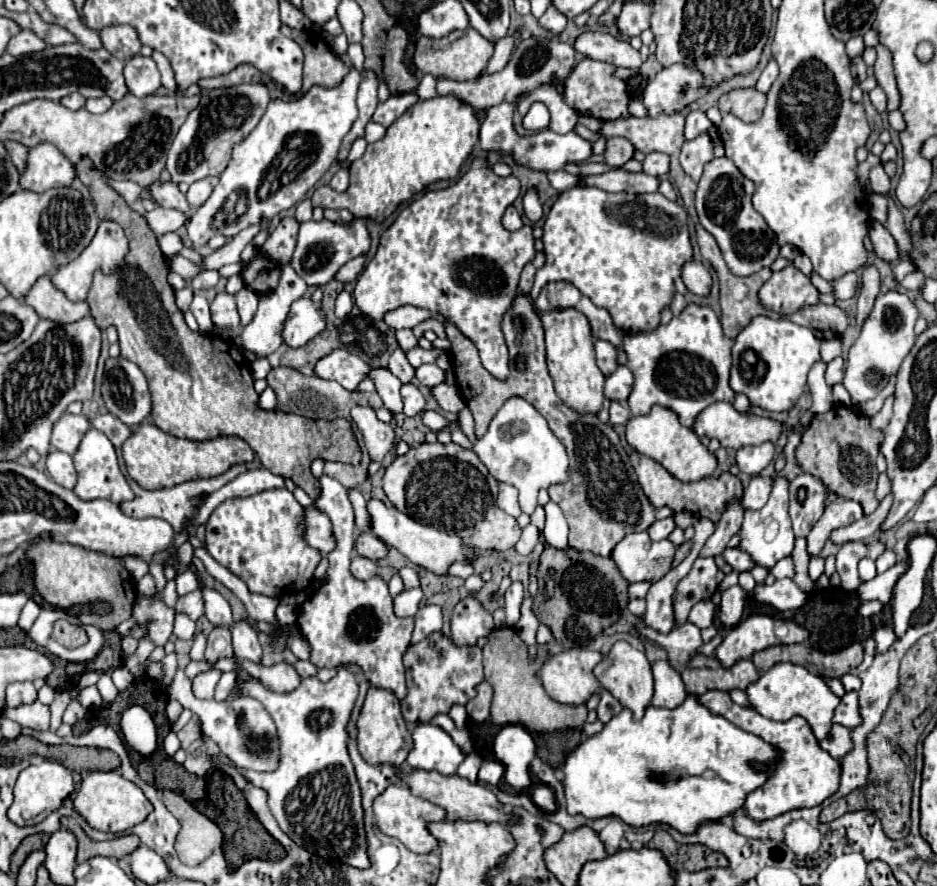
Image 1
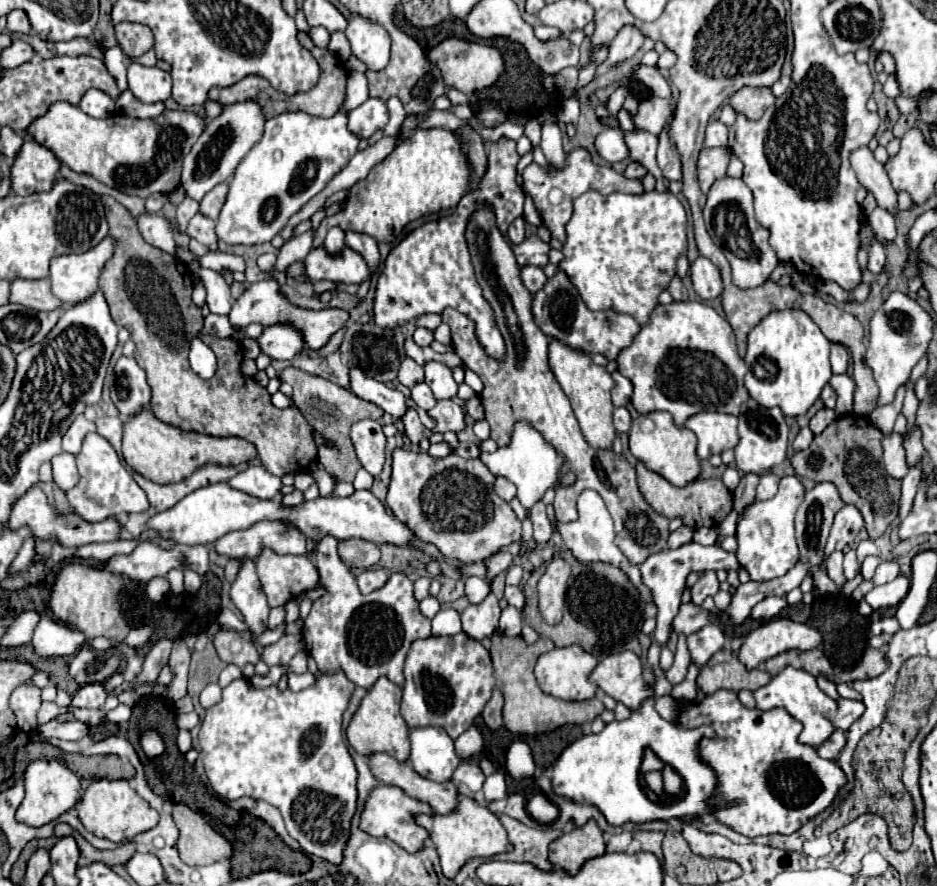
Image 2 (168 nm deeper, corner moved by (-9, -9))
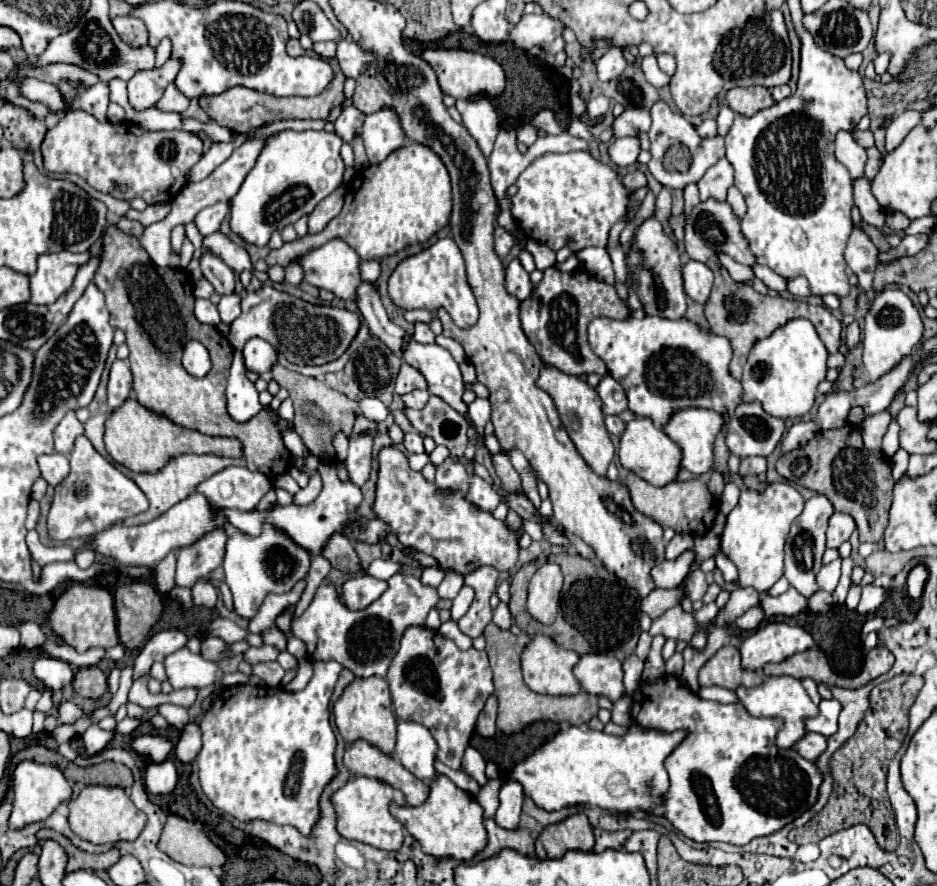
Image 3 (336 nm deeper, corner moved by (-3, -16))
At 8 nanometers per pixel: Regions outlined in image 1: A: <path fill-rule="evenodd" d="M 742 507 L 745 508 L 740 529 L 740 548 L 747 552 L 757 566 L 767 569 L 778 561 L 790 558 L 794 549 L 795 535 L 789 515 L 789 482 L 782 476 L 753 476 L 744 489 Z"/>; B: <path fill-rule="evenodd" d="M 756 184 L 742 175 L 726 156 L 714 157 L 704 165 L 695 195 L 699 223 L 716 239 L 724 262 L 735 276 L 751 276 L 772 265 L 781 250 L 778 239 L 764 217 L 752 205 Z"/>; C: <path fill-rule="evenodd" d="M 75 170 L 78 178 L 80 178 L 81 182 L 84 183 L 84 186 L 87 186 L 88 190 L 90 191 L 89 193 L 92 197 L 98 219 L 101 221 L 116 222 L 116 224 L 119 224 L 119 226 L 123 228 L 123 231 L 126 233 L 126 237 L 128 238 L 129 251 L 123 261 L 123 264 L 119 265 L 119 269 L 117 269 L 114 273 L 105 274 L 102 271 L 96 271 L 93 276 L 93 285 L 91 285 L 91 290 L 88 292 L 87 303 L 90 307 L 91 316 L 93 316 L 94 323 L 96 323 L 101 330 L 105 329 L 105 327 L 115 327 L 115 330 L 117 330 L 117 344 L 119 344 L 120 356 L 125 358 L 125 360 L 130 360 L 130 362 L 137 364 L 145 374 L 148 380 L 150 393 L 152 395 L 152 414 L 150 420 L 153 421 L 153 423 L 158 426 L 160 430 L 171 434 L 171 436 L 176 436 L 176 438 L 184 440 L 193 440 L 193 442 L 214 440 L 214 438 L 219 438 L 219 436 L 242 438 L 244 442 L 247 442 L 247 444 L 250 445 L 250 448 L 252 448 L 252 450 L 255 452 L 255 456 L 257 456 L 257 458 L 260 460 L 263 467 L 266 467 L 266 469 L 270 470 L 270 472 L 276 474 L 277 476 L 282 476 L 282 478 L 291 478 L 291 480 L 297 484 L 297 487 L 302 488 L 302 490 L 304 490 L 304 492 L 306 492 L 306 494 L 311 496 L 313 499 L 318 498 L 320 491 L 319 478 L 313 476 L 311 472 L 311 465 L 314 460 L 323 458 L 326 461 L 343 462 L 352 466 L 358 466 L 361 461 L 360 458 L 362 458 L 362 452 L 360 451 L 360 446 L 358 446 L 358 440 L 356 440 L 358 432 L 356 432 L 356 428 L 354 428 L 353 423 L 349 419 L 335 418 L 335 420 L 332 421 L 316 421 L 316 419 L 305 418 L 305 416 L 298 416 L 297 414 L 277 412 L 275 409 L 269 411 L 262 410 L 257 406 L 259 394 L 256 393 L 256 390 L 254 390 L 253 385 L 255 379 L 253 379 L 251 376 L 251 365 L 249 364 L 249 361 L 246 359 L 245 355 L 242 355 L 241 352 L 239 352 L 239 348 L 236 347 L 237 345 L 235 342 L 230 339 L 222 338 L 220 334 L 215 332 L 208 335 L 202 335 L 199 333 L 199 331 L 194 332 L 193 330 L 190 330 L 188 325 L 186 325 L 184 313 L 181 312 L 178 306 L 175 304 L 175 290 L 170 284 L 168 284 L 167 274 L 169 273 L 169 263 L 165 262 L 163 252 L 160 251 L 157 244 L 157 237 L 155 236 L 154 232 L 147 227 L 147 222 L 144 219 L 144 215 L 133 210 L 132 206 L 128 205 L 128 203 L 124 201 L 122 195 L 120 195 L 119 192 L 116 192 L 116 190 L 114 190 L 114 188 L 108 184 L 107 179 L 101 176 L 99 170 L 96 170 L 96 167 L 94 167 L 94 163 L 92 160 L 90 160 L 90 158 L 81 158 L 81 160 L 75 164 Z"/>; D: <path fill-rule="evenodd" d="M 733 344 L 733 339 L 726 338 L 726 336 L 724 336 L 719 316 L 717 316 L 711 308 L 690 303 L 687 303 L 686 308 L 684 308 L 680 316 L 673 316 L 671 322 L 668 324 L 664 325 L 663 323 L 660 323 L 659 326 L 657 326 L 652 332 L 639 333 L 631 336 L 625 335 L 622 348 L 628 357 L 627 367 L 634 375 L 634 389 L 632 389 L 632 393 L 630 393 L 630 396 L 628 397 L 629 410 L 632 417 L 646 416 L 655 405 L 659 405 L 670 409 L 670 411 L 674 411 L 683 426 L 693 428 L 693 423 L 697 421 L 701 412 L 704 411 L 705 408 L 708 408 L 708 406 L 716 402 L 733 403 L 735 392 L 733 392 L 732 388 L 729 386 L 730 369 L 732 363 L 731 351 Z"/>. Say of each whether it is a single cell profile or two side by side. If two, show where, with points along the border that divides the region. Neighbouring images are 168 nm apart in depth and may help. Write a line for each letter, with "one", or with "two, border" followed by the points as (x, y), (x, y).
A: two, border (774, 476), (770, 493), (763, 506), (757, 509), (745, 510)
B: one
C: one
D: one

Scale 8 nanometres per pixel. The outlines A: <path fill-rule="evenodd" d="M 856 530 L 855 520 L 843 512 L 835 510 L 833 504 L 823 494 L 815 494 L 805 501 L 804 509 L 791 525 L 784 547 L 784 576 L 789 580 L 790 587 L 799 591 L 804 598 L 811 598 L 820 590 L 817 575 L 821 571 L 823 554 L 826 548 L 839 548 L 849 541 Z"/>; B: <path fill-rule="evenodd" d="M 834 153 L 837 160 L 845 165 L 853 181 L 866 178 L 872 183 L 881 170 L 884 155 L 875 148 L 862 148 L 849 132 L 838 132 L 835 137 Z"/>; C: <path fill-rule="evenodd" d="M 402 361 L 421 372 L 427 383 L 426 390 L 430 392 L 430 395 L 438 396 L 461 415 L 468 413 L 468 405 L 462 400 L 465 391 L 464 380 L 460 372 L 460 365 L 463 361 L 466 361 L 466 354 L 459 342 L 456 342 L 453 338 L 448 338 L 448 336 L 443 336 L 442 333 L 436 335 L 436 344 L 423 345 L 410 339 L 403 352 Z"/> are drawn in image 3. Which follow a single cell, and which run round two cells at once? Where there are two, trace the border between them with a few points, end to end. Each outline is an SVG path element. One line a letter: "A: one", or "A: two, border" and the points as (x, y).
A: two, border (835, 510), (827, 521), (825, 530), (826, 547)
B: two, border (866, 150), (865, 164), (864, 177)
C: two, border (436, 343), (446, 349), (459, 365)

